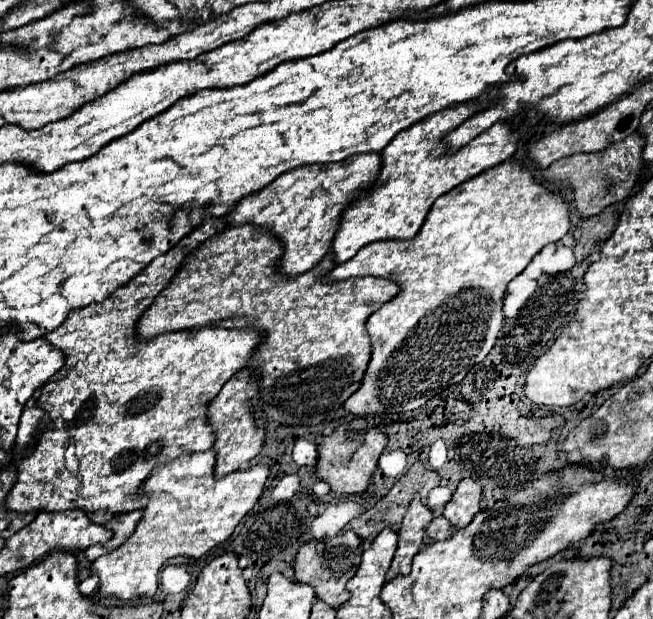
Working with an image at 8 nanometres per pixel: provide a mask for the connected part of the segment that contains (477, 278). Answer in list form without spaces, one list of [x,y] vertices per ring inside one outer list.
[[[507,159],[507,161],[499,163],[499,165],[495,165],[493,169],[487,169],[487,171],[483,171],[483,173],[475,175],[473,179],[465,181],[463,185],[457,185],[457,187],[451,189],[449,193],[441,195],[441,197],[433,203],[433,207],[431,207],[431,211],[429,211],[429,215],[427,215],[423,227],[419,229],[419,233],[417,233],[413,239],[409,239],[409,241],[395,241],[395,239],[391,239],[391,241],[377,241],[377,243],[371,243],[369,247],[363,247],[353,259],[349,259],[349,261],[345,263],[339,263],[339,265],[333,269],[333,273],[329,273],[325,279],[339,281],[339,279],[349,279],[349,277],[373,275],[373,277],[393,279],[397,285],[401,285],[401,293],[399,293],[395,299],[391,299],[389,303],[385,303],[379,311],[375,311],[375,313],[367,319],[367,331],[369,331],[369,335],[371,335],[373,357],[371,357],[369,371],[365,373],[365,379],[363,379],[361,387],[347,399],[345,409],[351,411],[351,413],[355,413],[355,415],[369,415],[369,413],[371,413],[371,415],[377,415],[377,413],[405,413],[405,411],[413,411],[413,409],[423,407],[431,397],[435,397],[437,393],[441,393],[441,391],[447,389],[449,385],[459,383],[461,379],[465,379],[467,371],[469,371],[473,365],[481,363],[481,361],[489,355],[489,351],[493,349],[493,345],[495,345],[495,341],[497,341],[497,335],[499,335],[499,331],[501,331],[501,327],[503,327],[503,319],[505,319],[505,315],[503,315],[503,299],[505,299],[509,281],[515,279],[547,243],[559,241],[563,235],[567,235],[569,229],[571,229],[571,213],[569,213],[569,207],[567,207],[565,199],[563,199],[557,191],[545,189],[543,185],[539,185],[539,183],[533,179],[533,175],[525,169],[525,165],[521,165],[521,161],[517,161],[517,159]]]

